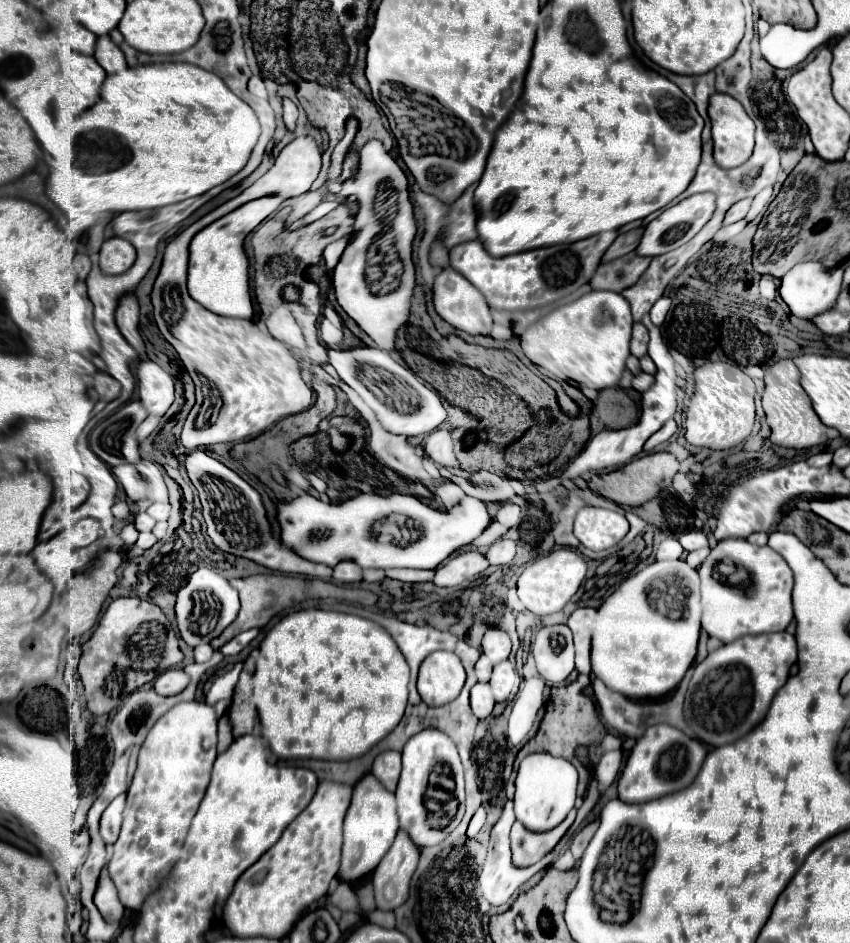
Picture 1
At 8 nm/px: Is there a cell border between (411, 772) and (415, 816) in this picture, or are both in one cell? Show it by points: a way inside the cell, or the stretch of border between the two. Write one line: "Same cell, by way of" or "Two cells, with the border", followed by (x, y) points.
Same cell, by way of (403, 794)

